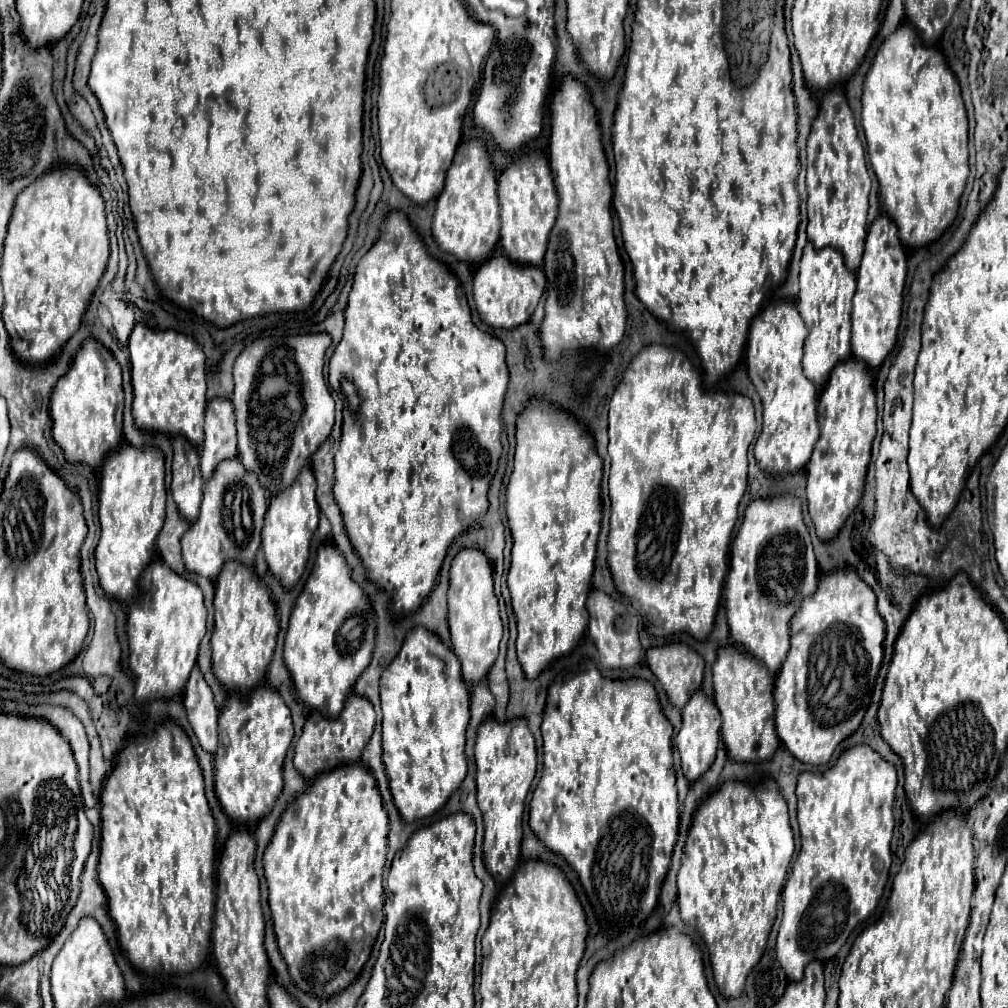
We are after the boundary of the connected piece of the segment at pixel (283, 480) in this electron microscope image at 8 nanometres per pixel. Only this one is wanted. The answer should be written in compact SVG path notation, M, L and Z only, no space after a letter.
M312 333L284 339L260 339L248 345L234 363L234 393L232 403L236 411L238 453L242 465L260 477L260 483L270 493L280 493L302 465L308 465L312 453L332 431L334 399L324 383L324 355L332 339L328 333Z

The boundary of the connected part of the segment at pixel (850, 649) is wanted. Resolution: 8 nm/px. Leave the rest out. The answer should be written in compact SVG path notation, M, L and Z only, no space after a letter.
M844 567L820 577L816 593L802 601L802 607L788 623L788 631L790 649L774 683L776 733L796 759L808 765L824 765L830 761L836 745L858 729L870 705L868 699L882 663L884 619L876 609L874 591L860 579L856 569Z

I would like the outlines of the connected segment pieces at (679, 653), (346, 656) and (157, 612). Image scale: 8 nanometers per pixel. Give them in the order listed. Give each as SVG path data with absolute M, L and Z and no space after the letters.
M684 643L652 647L646 651L646 661L670 697L670 703L678 709L682 709L702 685L704 659Z
M322 543L310 577L296 599L284 639L284 665L294 679L298 699L328 717L342 711L346 695L370 665L376 647L376 613L352 579L350 567L334 543Z
M154 559L138 581L138 599L128 607L128 641L130 641L130 669L136 675L136 699L142 703L152 697L178 695L196 663L198 645L206 633L206 609L202 591L188 579L178 577L162 559Z

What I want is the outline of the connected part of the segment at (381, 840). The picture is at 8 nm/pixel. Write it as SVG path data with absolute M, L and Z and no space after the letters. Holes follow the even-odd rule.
M348 763L348 765L338 765L336 769L330 769L326 773L320 773L292 803L290 807L286 807L286 811L282 813L276 831L272 835L272 841L268 843L266 851L264 851L264 871L266 871L266 881L268 881L268 905L272 911L272 921L274 921L274 933L276 933L276 941L278 941L278 949L288 965L288 973L294 981L294 985L298 989L302 989L304 993L316 995L316 997L330 997L334 993L340 993L342 989L346 989L362 971L364 963L370 957L372 945L376 941L376 935L382 927L384 921L384 887L382 887L382 879L384 879L384 867L386 867L386 837L388 837L388 815L382 803L382 797L378 793L378 785L376 785L376 777L370 773L370 769L366 769L362 763ZM360 929L362 935L356 939L354 931Z

